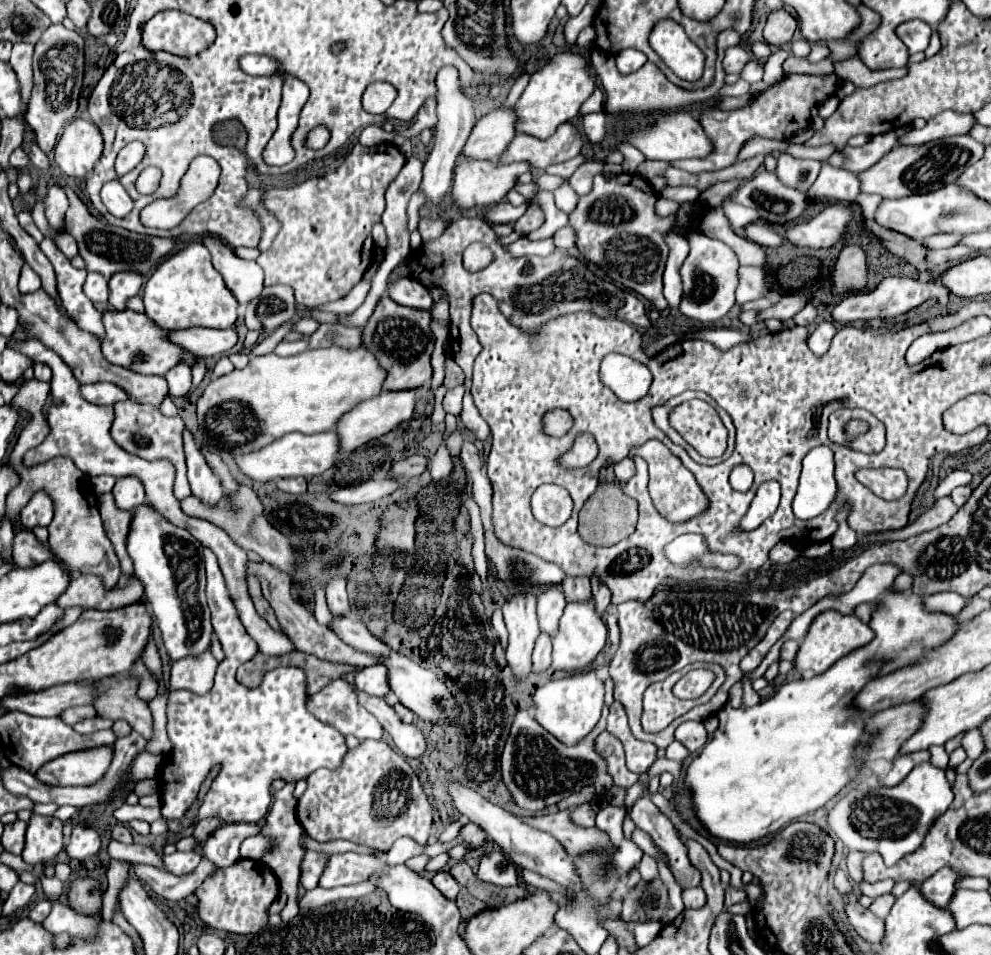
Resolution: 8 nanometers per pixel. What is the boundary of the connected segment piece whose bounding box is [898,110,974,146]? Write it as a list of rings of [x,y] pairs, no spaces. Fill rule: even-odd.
[[[946,110],[928,120],[922,130],[910,130],[906,136],[902,136],[898,140],[898,146],[918,146],[938,138],[966,134],[972,126],[974,126],[972,114],[954,114],[952,110]]]

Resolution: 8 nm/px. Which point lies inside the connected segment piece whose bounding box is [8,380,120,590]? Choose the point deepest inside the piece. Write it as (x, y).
(76, 535)

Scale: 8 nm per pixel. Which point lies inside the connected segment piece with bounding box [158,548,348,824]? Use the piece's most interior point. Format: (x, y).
(258, 735)

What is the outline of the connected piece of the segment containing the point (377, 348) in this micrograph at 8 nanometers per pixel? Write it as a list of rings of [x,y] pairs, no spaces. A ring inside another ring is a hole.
[[[384,294],[378,300],[374,314],[370,316],[370,320],[362,330],[362,346],[370,350],[380,362],[380,366],[386,370],[382,390],[422,388],[432,378],[430,354],[434,350],[434,342],[436,338],[430,330],[430,312],[400,306],[388,294]]]

